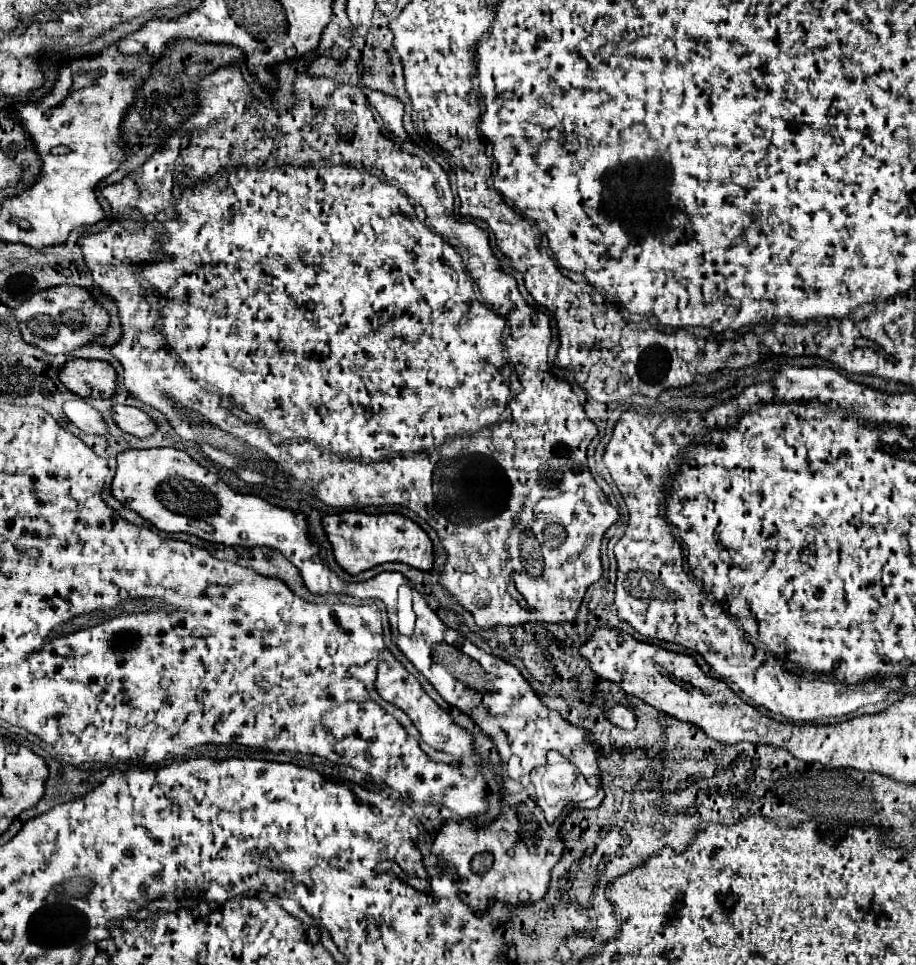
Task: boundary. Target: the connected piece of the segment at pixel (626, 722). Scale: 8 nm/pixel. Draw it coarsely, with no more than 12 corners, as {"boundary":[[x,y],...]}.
{"boundary":[[609,706],[607,718],[623,730],[635,728],[627,706]]}

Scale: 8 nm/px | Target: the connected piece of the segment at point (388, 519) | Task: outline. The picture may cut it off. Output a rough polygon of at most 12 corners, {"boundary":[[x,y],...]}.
{"boundary":[[343,512],[321,524],[337,564],[431,570],[433,544],[401,514]]}

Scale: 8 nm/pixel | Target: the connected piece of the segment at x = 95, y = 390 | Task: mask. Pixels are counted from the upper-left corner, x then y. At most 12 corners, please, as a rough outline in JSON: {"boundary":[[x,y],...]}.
{"boundary":[[73,358],[57,378],[81,398],[111,398],[115,370]]}

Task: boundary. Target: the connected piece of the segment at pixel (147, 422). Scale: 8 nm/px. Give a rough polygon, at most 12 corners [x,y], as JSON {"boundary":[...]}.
{"boundary":[[113,406],[115,424],[137,438],[155,432],[139,408]]}

